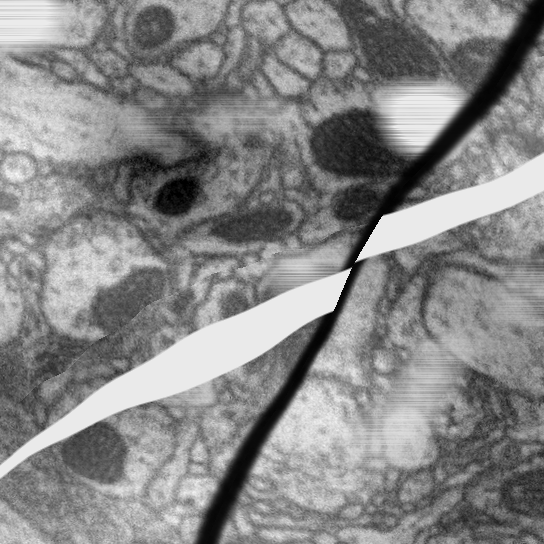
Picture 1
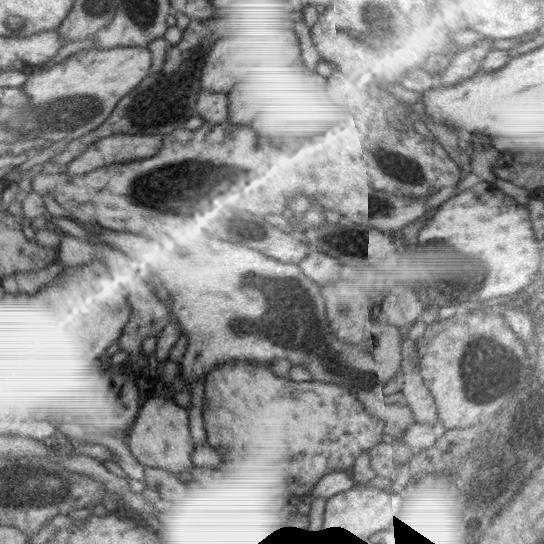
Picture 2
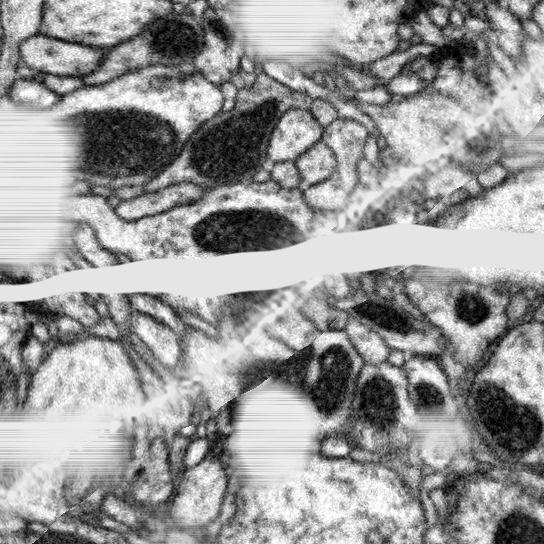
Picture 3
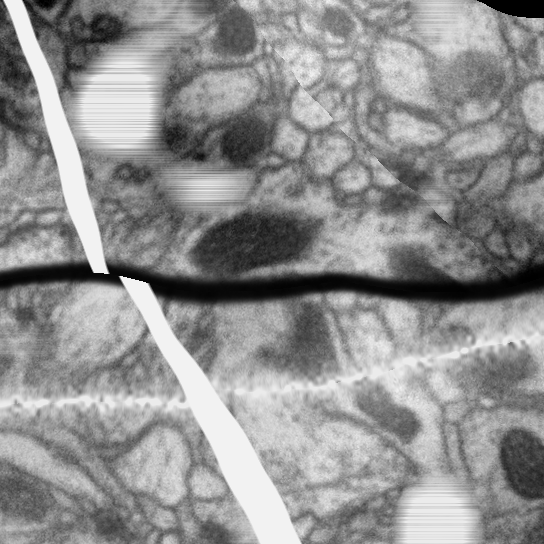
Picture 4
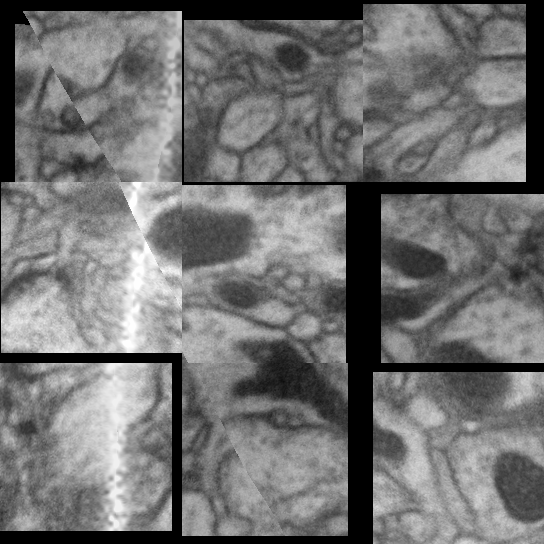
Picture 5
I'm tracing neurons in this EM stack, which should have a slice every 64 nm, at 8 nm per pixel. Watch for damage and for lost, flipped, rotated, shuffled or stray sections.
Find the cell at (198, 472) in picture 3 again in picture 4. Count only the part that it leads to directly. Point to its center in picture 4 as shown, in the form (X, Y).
(158, 464)

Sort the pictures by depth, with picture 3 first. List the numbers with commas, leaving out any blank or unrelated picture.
3, 1, 2, 5, 4

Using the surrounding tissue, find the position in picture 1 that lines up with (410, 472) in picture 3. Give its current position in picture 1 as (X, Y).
(221, 415)

